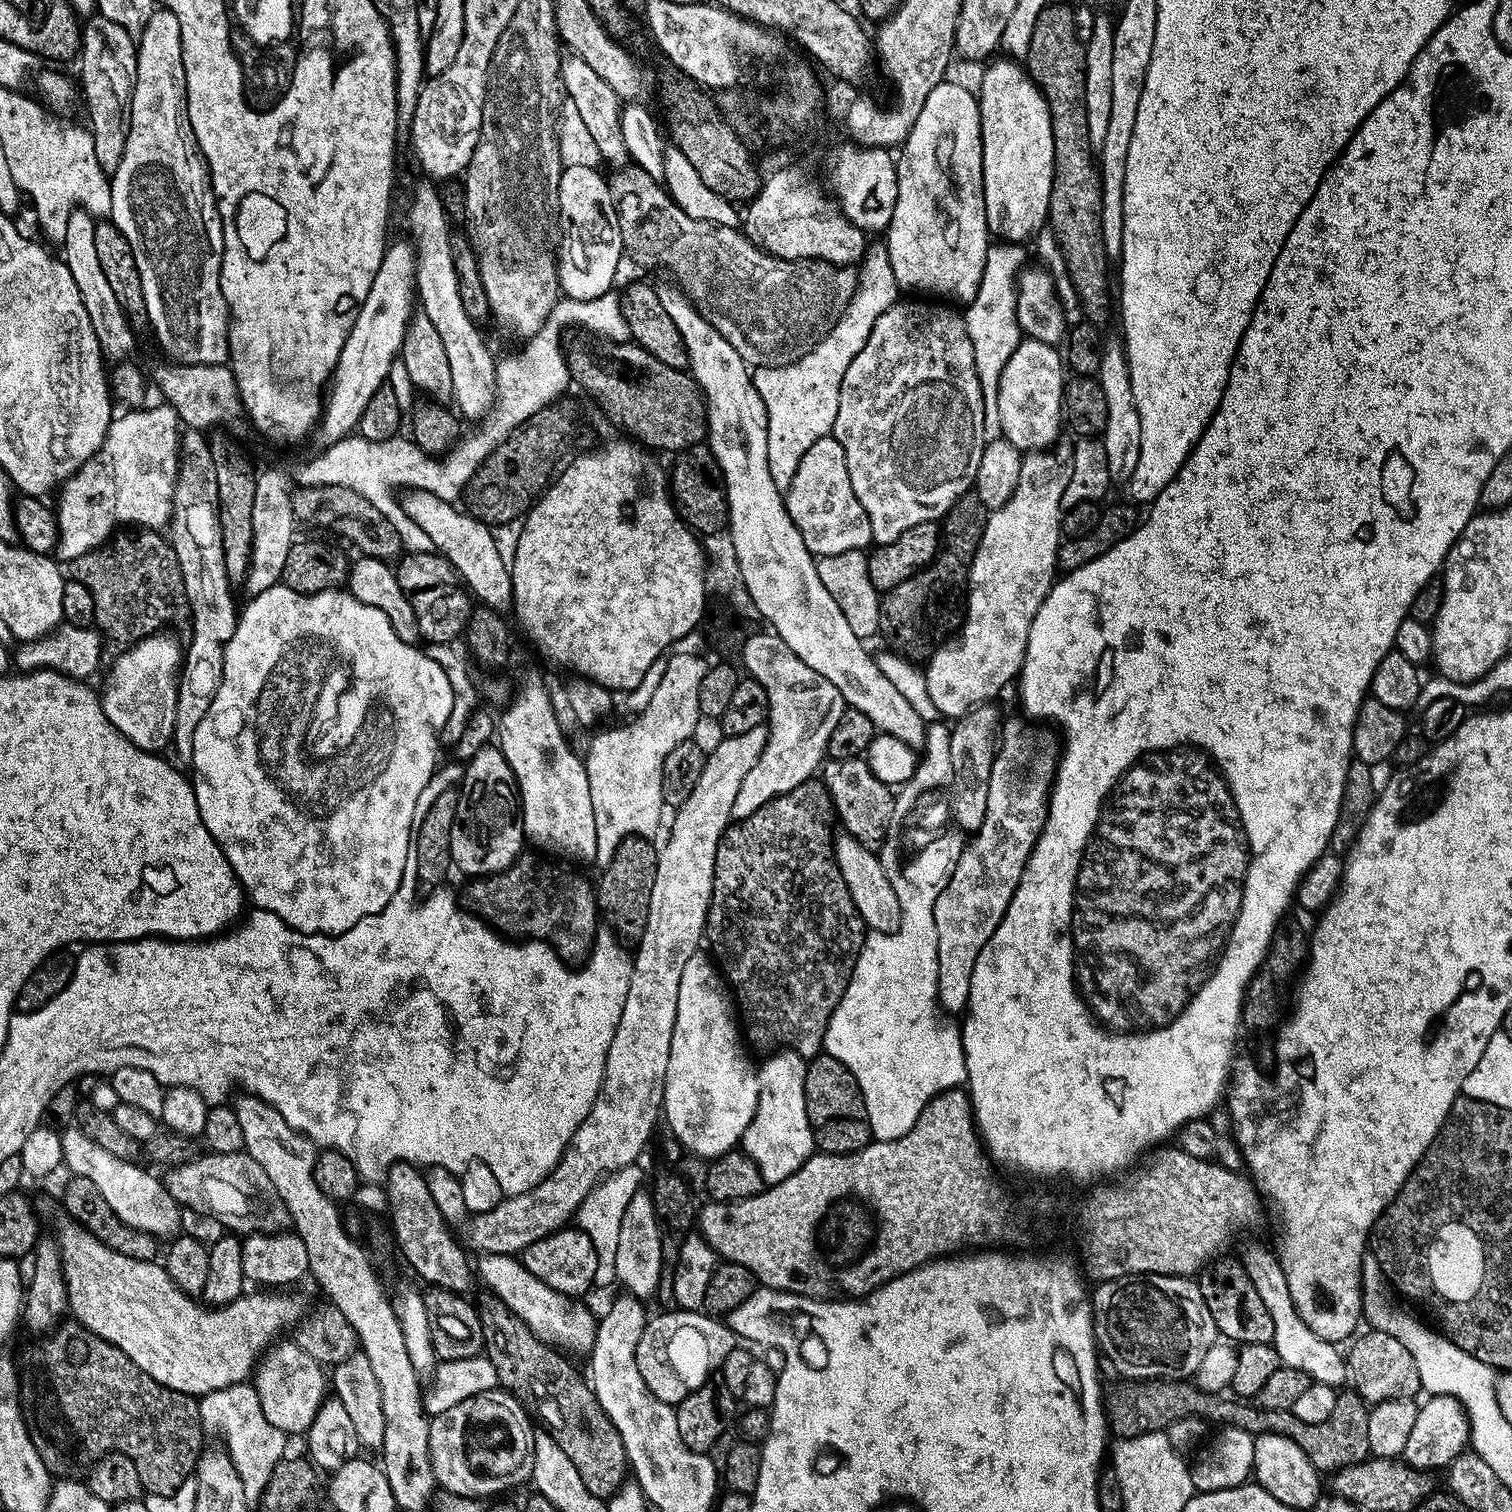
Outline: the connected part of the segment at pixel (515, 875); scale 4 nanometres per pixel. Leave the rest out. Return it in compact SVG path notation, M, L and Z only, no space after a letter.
M522 854L505 872L473 879L469 883L472 885L468 888L467 901L471 911L501 934L512 938L542 940L555 948L561 960L583 961L591 952L598 931L593 881L588 881L576 872L544 864L543 855L528 855Z

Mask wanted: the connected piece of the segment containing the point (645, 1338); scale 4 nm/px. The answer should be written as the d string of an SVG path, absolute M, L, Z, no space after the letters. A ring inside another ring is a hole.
M664 1310L661 1313L661 1316L653 1315L644 1328L642 1338L636 1347L636 1361L648 1389L662 1402L675 1406L682 1402L682 1398L686 1398L691 1392L713 1379L722 1362L726 1362L726 1354L730 1354L730 1350L738 1347L738 1336L723 1319L700 1310Z

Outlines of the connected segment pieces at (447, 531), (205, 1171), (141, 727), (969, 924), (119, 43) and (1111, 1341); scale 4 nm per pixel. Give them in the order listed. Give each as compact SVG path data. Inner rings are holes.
M423 490L405 492L408 493L399 497L405 514L414 518L418 526L422 526L422 530L430 538L433 549L452 563L465 589L485 607L493 608L501 614L507 613L507 608L509 611L513 607L512 574L509 561L500 553L500 548L492 537L493 529L476 520L467 511L459 508L459 512L455 503L448 503L432 493Z
M243 1150L234 1154L201 1154L190 1162L169 1167L165 1172L168 1173L162 1176L164 1189L181 1209L205 1212L218 1223L225 1224L229 1233L273 1233L289 1227L288 1210L274 1190L274 1182L270 1182L266 1170Z
M153 634L137 640L112 664L108 672L108 681L104 684L104 692L100 696L100 705L110 723L117 728L134 746L147 752L163 753L164 747L172 744L172 735L176 725L176 686L178 673L182 667L182 644L172 636Z
M1012 724L1003 729L1002 739L995 753L993 770L989 780L989 797L986 801L985 820L976 832L971 833L968 845L956 856L955 868L951 871L953 882L938 896L934 908L934 922L938 930L938 1000L952 1012L963 1013L968 1006L970 994L970 978L974 974L974 962L978 962L978 954L986 946L986 942L998 930L1002 918L1006 914L1010 902L1014 898L1014 890L1018 890L1024 867L1036 844L1040 831L1048 817L1048 801L1052 795L1052 786L1056 779L1058 763L1058 740L1048 732L1039 732L1036 728L1020 729Z
M99 12L85 21L81 31L80 86L90 116L88 126L94 138L95 157L106 174L115 172L120 165L126 138L129 137L134 86L137 85L137 50L135 37L118 22L104 17Z
M1162 1274L1123 1276L1095 1287L1090 1299L1096 1343L1103 1359L1109 1360L1125 1381L1187 1381L1195 1377L1209 1344L1218 1340L1214 1318L1206 1315L1202 1290L1195 1279Z

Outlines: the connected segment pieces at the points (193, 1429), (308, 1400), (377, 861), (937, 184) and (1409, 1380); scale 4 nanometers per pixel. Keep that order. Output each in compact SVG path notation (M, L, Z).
M61 1323L51 1334L49 1340L42 1341L32 1352L30 1429L33 1444L52 1476L71 1477L79 1468L91 1469L100 1457L121 1452L138 1466L138 1478L145 1493L174 1494L184 1480L194 1476L196 1464L206 1448L206 1425L200 1416L199 1399L154 1382L118 1346L98 1338L98 1334L78 1323Z
M295 1342L277 1343L264 1353L254 1369L254 1387L266 1420L289 1437L307 1433L330 1388L325 1365L320 1364Z
M278 583L265 593L251 597L247 601L249 604L243 605L239 613L234 638L226 646L226 662L224 663L224 673L222 682L218 686L218 694L214 694L214 702L210 702L210 710L206 710L206 718L198 722L198 730L194 730L192 739L192 763L190 765L190 779L192 789L198 802L198 814L202 814L202 822L206 830L218 842L222 854L226 854L226 862L234 870L236 879L240 882L240 887L246 893L247 899L252 900L257 909L261 912L278 914L282 922L286 922L296 932L305 932L311 936L341 936L346 930L358 926L362 918L378 914L384 909L386 904L394 898L394 890L402 882L402 874L406 866L410 863L410 849L414 844L414 837L411 834L411 823L413 821L414 806L417 805L418 794L425 789L426 782L429 781L432 772L438 768L436 762L436 751L442 748L440 742L440 732L446 726L446 720L450 717L450 710L453 705L454 693L450 688L450 679L447 677L447 670L443 669L438 662L428 656L427 651L421 650L416 644L407 644L398 636L394 626L390 626L390 618L382 614L374 606L366 606L358 598L354 598L347 590L333 590L331 592L295 592L292 588L285 588L283 583Z
M950 82L936 85L899 152L896 160L898 202L894 202L894 218L890 218L886 229L888 257L894 278L904 290L913 288L916 292L929 292L932 295L929 297L943 298L948 302L971 302L980 289L990 247L986 198L983 197L980 102L973 89L971 92Z
M1373 1330L1364 1331L1351 1341L1352 1349L1346 1352L1351 1387L1369 1406L1381 1404L1387 1400L1407 1400L1415 1397L1421 1391L1421 1387L1414 1355L1390 1334Z

